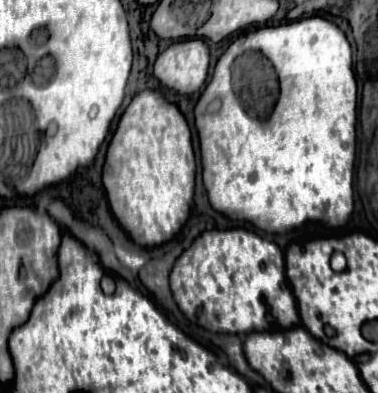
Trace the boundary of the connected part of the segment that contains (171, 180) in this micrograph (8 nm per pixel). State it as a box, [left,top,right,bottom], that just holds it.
[103,91,195,247]

